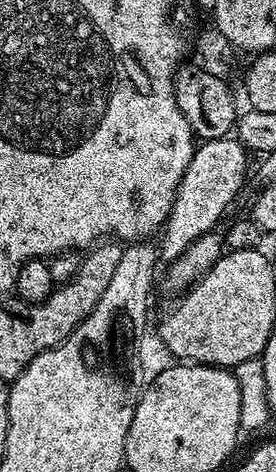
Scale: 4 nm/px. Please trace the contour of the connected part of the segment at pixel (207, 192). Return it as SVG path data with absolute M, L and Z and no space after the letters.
M231 135L205 140L193 151L182 174L182 182L176 191L168 220L158 236L158 256L161 261L178 259L202 234L217 227L216 223L223 218L224 211L235 202L240 187L246 184L250 172L248 157L249 150Z

